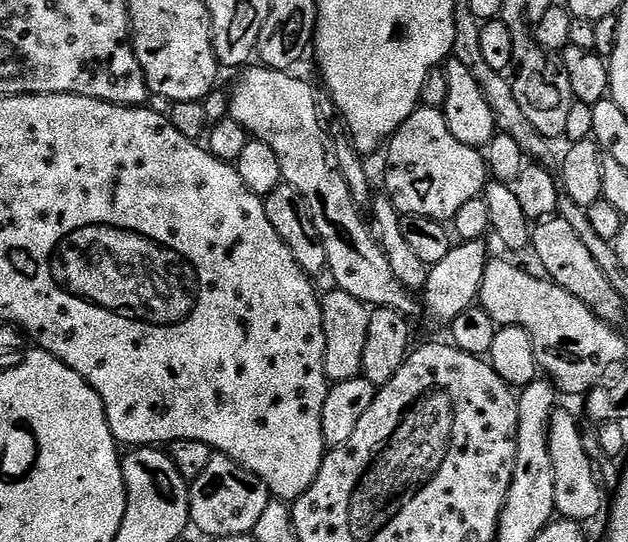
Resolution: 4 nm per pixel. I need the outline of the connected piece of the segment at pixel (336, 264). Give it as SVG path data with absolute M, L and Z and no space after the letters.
M260 64L253 65L244 71L246 74L234 84L233 90L231 89L229 117L239 120L239 124L243 124L250 136L269 145L275 151L275 156L279 156L279 168L284 185L294 186L299 188L299 192L303 192L313 213L315 228L319 228L319 236L327 248L327 270L330 275L333 273L333 278L337 281L334 282L336 289L355 296L355 300L364 302L370 308L382 306L398 310L406 316L413 316L417 308L419 310L418 299L417 302L413 299L416 298L414 291L407 289L391 270L389 258L383 252L374 227L367 221L366 215L365 218L361 215L364 214L362 207L357 206L347 180L343 180L343 172L339 172L333 142L329 139L326 123L321 117L319 94L313 91L311 83L304 82L301 78L292 78L292 73L272 70Z

